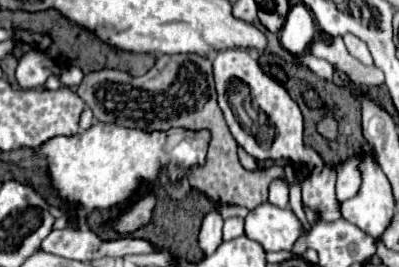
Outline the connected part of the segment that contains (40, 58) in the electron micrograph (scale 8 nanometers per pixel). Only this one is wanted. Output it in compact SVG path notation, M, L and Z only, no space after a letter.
M41 50L27 52L17 64L17 82L23 90L41 88L51 74L57 74L59 66Z

